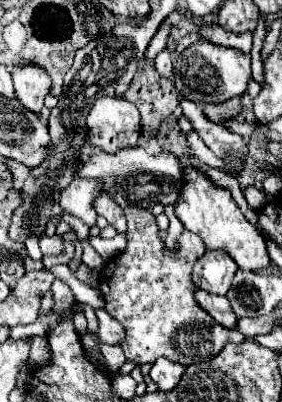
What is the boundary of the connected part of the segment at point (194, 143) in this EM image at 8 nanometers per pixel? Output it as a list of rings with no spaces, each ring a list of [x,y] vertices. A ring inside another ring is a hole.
[[[192,131],[187,136],[187,141],[189,146],[194,151],[194,155],[198,157],[201,161],[209,165],[210,167],[221,169],[225,172],[225,166],[221,159],[217,158],[212,151],[205,145],[205,143],[200,139],[200,137]]]

